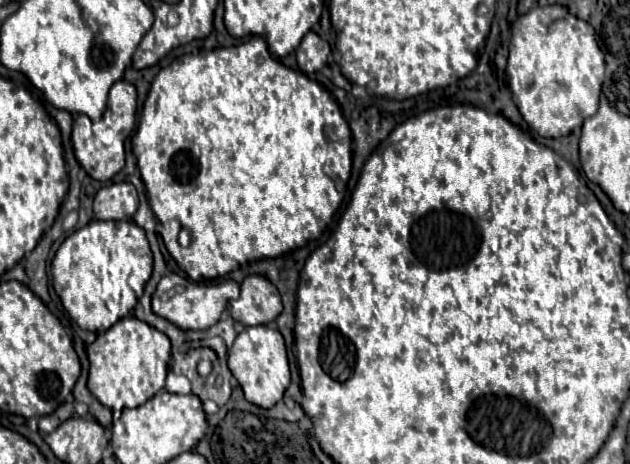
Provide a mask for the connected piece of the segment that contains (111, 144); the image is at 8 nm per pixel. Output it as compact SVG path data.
M119 80L109 92L107 108L102 118L95 122L79 115L72 128L72 143L76 159L95 180L111 180L125 166L124 141L136 128L137 90L133 84Z

